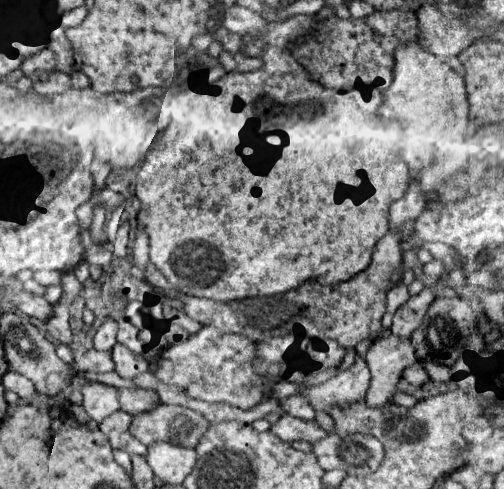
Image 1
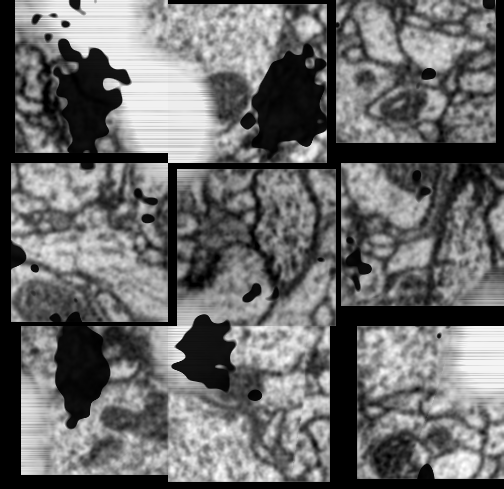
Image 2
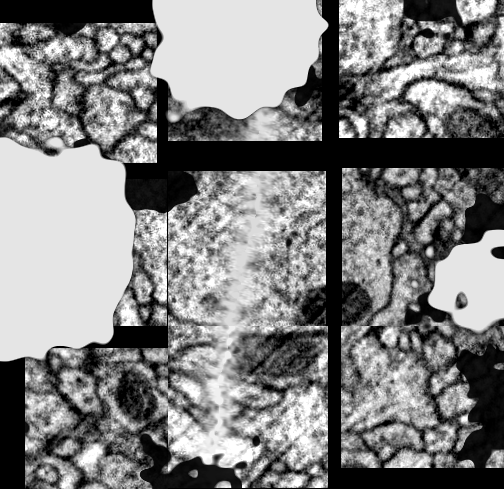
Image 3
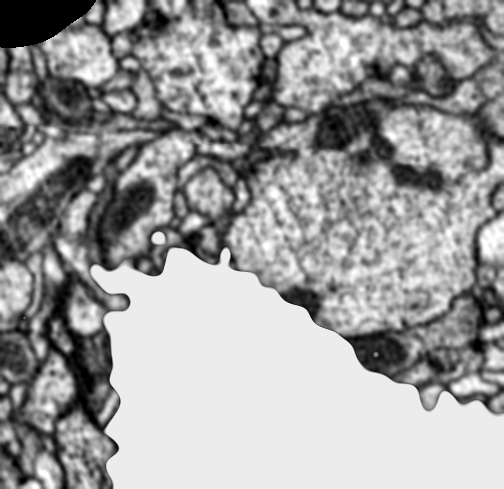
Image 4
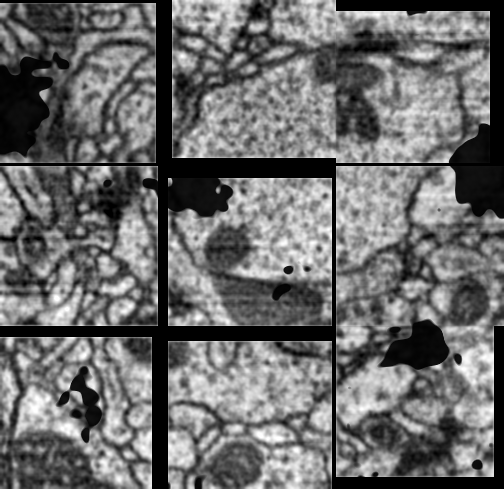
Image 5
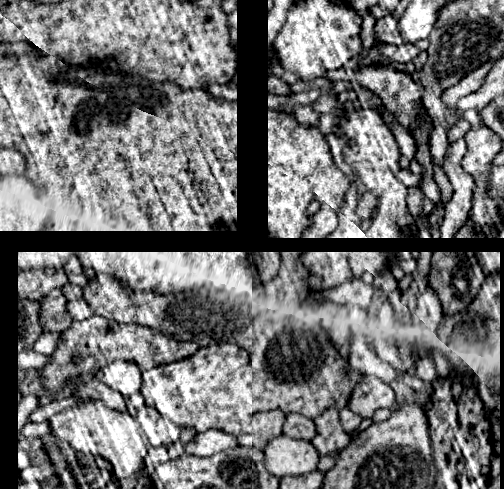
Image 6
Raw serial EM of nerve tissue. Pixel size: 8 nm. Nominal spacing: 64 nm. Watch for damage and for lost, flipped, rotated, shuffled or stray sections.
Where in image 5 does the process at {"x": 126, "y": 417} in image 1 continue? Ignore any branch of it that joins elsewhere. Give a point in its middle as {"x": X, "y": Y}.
{"x": 139, "y": 417}

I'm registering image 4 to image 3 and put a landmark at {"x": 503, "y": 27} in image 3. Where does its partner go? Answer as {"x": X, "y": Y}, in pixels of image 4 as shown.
{"x": 44, "y": 100}

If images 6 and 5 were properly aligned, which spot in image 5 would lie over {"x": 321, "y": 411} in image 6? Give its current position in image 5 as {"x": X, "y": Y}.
{"x": 125, "y": 397}

